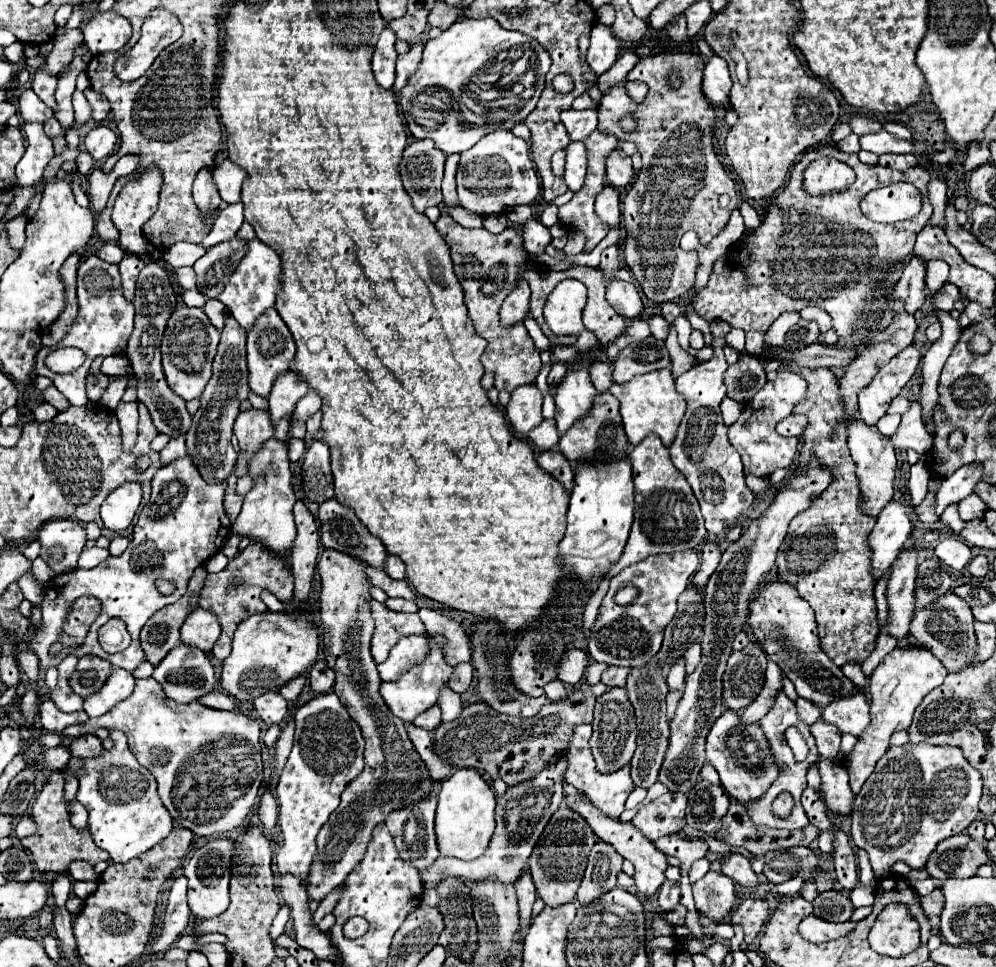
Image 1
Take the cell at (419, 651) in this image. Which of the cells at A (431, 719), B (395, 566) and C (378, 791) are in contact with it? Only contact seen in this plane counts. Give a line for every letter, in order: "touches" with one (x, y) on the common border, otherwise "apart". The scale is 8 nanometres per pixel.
A: apart
B: apart
C: touches (378, 672)

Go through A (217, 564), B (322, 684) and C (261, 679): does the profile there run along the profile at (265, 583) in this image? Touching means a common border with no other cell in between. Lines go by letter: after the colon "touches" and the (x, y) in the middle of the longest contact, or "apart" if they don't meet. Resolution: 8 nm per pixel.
A: touches (217, 572)
B: apart
C: touches (235, 630)

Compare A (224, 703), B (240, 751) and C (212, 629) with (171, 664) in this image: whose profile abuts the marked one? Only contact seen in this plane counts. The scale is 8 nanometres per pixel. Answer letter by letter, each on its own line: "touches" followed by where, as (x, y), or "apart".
A: touches (207, 694)
B: touches (170, 697)
C: touches (196, 647)

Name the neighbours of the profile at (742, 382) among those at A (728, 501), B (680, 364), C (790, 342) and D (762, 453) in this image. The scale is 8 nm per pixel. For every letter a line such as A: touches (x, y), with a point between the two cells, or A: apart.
A: touches (724, 381)
B: apart
C: apart
D: touches (757, 392)

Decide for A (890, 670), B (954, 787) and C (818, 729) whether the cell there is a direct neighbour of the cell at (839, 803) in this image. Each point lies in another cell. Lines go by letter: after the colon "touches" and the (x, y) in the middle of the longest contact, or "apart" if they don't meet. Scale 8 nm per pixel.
A: touches (848, 776)
B: touches (852, 804)
C: touches (828, 758)

